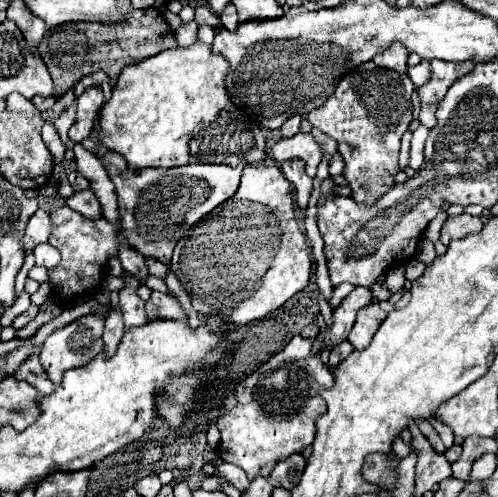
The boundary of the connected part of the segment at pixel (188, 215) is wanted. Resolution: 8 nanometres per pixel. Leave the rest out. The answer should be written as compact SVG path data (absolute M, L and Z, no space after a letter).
M106 152L102 162L116 186L122 232L130 246L134 246L146 258L152 256L164 264L170 264L172 250L184 232L236 194L244 168L244 164L238 164L236 168L224 164L186 164L176 168L132 170L118 152Z

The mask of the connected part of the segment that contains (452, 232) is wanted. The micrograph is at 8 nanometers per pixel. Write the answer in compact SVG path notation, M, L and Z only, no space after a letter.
M458 214L458 216L448 216L444 226L442 226L442 234L440 234L440 242L444 246L448 246L448 242L452 238L462 238L470 232L480 232L482 230L482 220L478 216L470 216L470 214Z

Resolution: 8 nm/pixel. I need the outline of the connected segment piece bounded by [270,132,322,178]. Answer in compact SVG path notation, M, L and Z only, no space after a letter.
M298 132L292 138L280 138L274 146L272 146L272 160L274 162L284 162L290 158L302 158L306 162L306 174L308 176L316 176L316 168L322 160L322 148L320 144L314 140L312 134L304 134Z

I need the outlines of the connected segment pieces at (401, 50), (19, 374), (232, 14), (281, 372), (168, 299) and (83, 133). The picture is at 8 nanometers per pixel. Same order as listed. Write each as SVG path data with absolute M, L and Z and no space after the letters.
M394 42L390 48L386 48L384 52L376 54L372 58L374 64L378 64L380 68L388 68L388 70L396 70L396 72L406 72L406 60L408 60L408 50L400 44Z
M38 356L26 358L26 360L18 366L18 370L14 372L14 376L16 376L18 380L26 380L28 384L32 384L32 386L38 390L40 396L46 396L46 394L50 394L50 392L54 390L54 384L52 384L50 378L46 376L46 370L42 368Z
M228 4L226 8L224 8L224 12L220 14L220 22L222 22L222 26L226 28L226 30L236 30L238 28L238 18L236 18L236 8L232 6L232 4Z
M300 334L294 336L284 350L274 354L236 386L236 406L218 416L216 424L222 440L216 452L224 462L240 466L250 480L256 474L268 476L274 470L274 464L302 452L314 442L314 420L326 412L318 388L330 388L334 378L320 362L320 356L312 352L312 344L314 338L304 338Z
M152 292L152 296L146 302L146 314L148 318L174 318L174 320L182 320L186 322L186 314L182 312L178 300L172 294L160 294L160 292Z
M90 88L90 90L84 90L76 102L78 102L76 120L70 126L68 136L72 142L82 142L94 130L94 124L98 120L98 112L104 104L104 96L102 96L102 92L98 92L98 88Z

